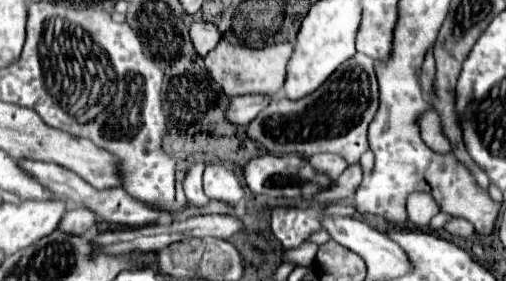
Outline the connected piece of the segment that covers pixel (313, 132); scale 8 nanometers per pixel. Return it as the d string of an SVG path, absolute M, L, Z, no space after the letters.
M355 54L351 60L339 66L315 92L299 100L289 100L285 96L273 98L271 104L265 110L261 110L259 116L249 124L247 134L275 154L299 154L311 158L313 154L319 152L333 152L341 154L349 164L355 164L361 158L361 154L369 148L367 128L375 118L377 108L379 108L379 88L375 78L375 62L365 54Z

